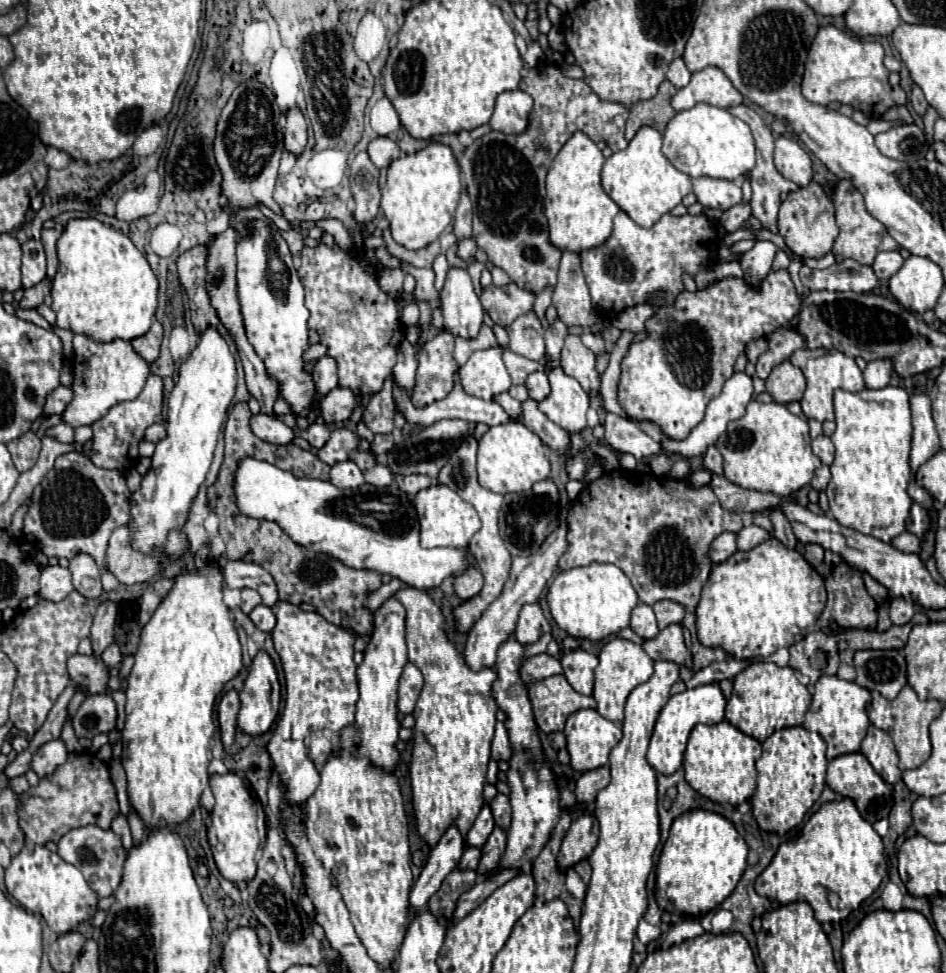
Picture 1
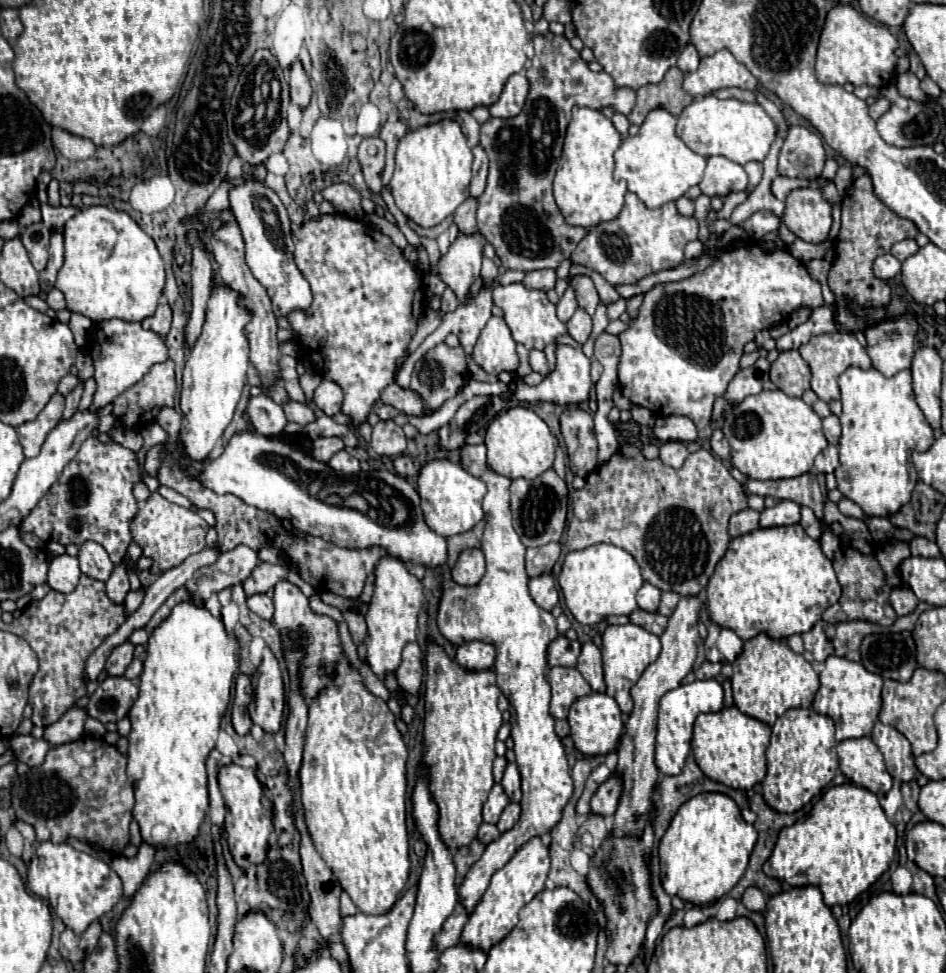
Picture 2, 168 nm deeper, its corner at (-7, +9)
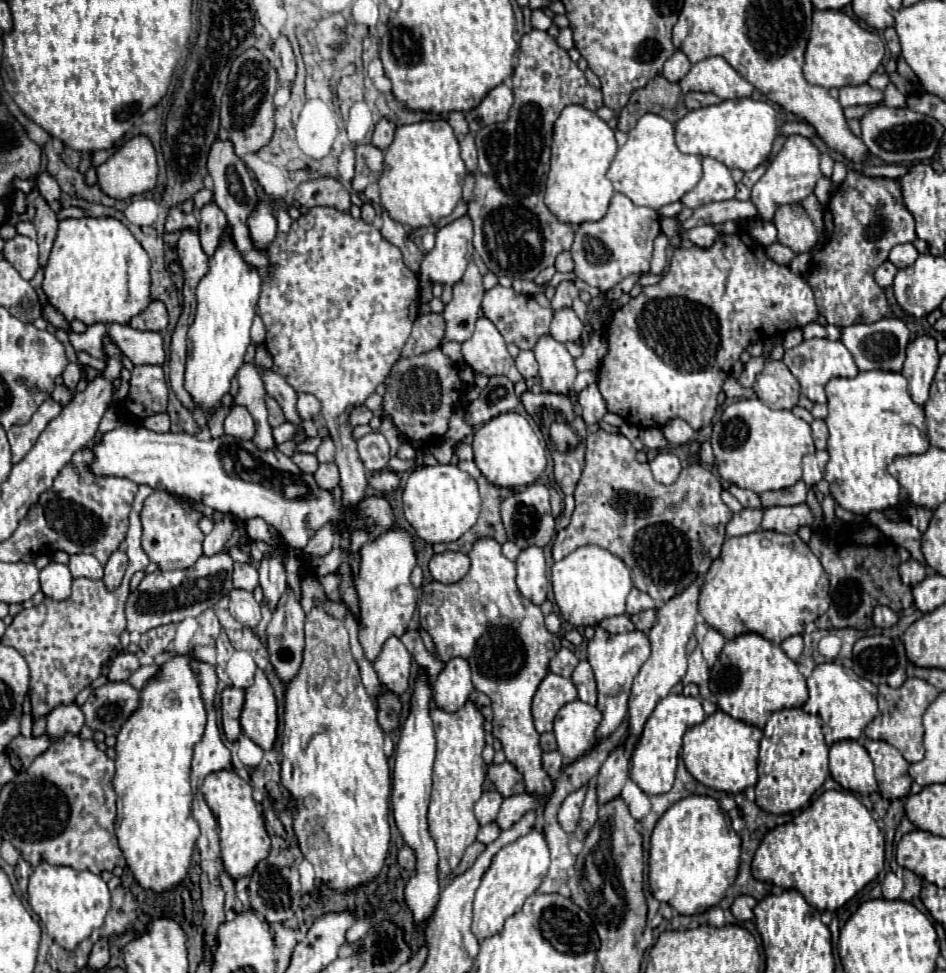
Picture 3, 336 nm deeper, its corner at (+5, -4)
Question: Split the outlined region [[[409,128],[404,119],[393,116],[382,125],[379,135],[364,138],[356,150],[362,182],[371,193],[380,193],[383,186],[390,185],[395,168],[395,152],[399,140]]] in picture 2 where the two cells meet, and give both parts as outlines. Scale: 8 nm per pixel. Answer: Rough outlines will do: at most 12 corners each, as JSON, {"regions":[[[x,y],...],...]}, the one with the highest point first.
{"regions":[[[393,116],[380,129],[386,143],[383,186],[390,185],[399,140],[409,128],[406,120]],[[364,138],[356,150],[362,182],[371,193],[382,190],[386,143]]]}

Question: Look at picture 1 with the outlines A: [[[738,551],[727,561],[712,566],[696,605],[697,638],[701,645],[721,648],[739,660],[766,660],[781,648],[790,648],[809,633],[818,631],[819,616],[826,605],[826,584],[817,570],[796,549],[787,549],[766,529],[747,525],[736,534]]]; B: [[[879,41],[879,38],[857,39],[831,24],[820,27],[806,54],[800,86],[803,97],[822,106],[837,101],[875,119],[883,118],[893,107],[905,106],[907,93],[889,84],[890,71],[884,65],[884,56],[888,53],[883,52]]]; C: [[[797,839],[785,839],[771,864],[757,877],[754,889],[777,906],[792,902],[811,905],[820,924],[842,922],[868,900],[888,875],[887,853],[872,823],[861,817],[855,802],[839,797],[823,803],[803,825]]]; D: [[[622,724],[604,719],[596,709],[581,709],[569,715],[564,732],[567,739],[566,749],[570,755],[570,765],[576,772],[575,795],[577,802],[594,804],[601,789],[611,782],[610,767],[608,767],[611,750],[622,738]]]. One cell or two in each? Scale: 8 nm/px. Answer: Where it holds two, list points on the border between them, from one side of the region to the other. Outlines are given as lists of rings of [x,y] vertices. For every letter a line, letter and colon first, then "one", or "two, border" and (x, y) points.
A: two, border (771, 535), (750, 549), (738, 550)
B: one
C: one
D: two, border (607, 765), (592, 769), (578, 773)

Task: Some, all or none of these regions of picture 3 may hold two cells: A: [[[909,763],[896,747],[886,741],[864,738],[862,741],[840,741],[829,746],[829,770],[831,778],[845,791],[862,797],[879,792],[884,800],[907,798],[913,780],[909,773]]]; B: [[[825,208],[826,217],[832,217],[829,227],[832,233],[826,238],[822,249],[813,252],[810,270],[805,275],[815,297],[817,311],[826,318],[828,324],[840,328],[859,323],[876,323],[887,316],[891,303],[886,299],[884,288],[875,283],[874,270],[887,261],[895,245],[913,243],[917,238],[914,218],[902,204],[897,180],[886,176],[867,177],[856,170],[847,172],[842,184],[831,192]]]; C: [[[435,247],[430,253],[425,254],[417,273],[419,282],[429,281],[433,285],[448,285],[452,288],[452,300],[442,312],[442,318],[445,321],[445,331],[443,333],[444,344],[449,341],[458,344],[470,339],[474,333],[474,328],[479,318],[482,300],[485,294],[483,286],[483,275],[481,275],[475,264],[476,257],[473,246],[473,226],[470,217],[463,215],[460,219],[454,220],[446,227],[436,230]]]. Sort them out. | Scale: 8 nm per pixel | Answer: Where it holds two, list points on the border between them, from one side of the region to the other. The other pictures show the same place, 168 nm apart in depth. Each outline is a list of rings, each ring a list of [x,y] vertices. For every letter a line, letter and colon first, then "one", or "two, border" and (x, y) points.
A: two, border (862, 741), (873, 765), (874, 778), (879, 791)
B: one
C: two, border (473, 258), (466, 266), (461, 278), (451, 287)

